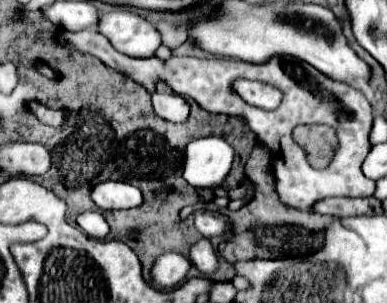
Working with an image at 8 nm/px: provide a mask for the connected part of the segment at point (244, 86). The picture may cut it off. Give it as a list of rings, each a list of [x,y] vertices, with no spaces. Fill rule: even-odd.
[[[235,80],[235,92],[253,106],[259,108],[277,108],[281,102],[281,92],[277,88],[271,88],[269,84],[253,82],[253,80]]]

